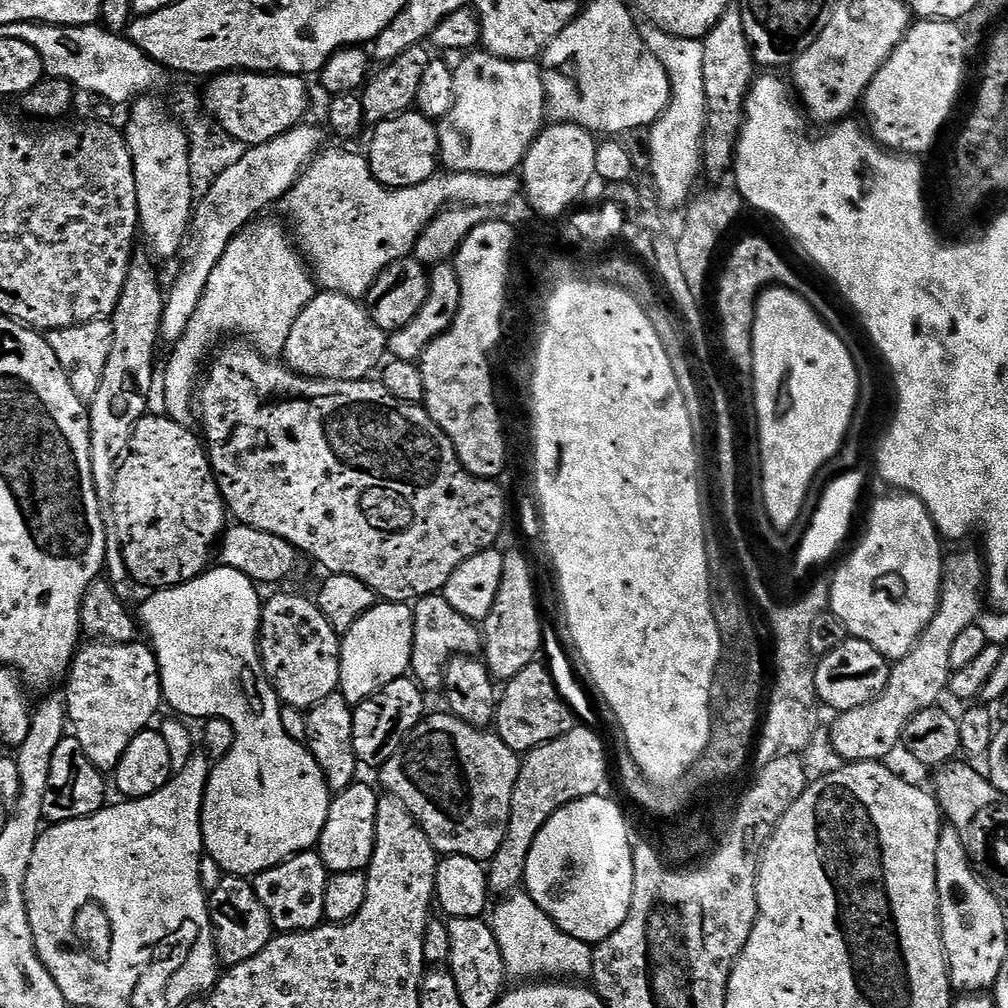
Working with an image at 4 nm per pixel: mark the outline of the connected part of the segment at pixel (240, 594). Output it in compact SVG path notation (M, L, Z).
M223 566L209 567L207 572L200 576L195 576L193 580L187 580L185 584L175 584L169 588L157 588L149 591L149 596L140 604L138 608L138 620L142 625L142 632L149 636L152 652L156 655L158 670L160 671L160 691L165 705L177 708L179 715L184 718L196 716L199 712L209 712L209 717L217 720L225 720L234 730L236 741L232 749L228 751L221 760L215 761L214 767L208 774L208 785L204 795L204 809L200 815L200 825L202 826L202 838L204 839L204 851L207 859L212 859L221 869L221 873L230 876L242 876L245 878L255 878L260 872L265 872L268 868L278 866L284 860L289 860L291 856L297 856L300 852L307 852L315 849L320 842L320 835L326 826L328 817L328 805L330 803L330 793L328 783L318 766L318 762L313 758L311 752L301 741L290 738L286 730L282 730L282 718L280 709L282 707L279 696L268 682L268 676L264 672L264 665L260 663L260 646L258 637L260 635L260 613L262 611L262 596L259 596L258 586L246 574L238 570L230 570Z

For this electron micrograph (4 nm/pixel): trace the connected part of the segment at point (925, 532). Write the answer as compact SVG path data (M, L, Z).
M892 494L884 496L872 508L868 516L868 529L860 545L848 556L848 561L830 580L830 611L847 628L849 637L865 640L874 646L890 662L901 660L910 654L926 626L934 618L940 601L940 583L944 573L945 553L940 553L942 537L936 531L926 506L917 496Z

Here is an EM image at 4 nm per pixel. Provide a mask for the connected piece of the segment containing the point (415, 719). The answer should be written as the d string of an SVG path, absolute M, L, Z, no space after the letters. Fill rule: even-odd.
M405 678L390 682L380 692L376 692L352 710L354 718L354 754L361 765L369 764L372 770L378 770L402 746L402 742L420 724L426 715L424 696L419 683L415 679Z

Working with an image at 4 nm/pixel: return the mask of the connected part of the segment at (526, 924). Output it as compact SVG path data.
M512 894L499 903L497 908L495 905L491 909L490 923L502 950L504 971L509 977L517 976L520 982L591 977L593 945L563 932L527 894Z

